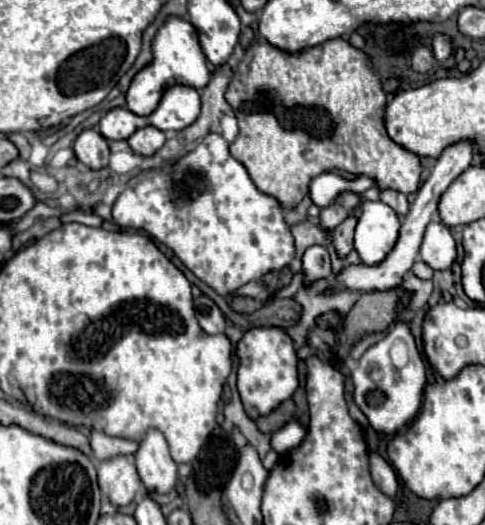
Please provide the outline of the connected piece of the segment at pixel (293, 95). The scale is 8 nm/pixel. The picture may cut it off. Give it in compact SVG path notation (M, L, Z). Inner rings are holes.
M263 38L257 40L237 64L225 100L239 122L239 136L231 144L231 154L247 168L255 186L275 196L283 208L295 206L307 194L309 182L331 168L371 176L379 182L381 190L393 188L411 194L419 188L421 158L393 142L385 130L387 94L379 74L373 70L369 56L343 38L327 40L299 54L279 50Z

